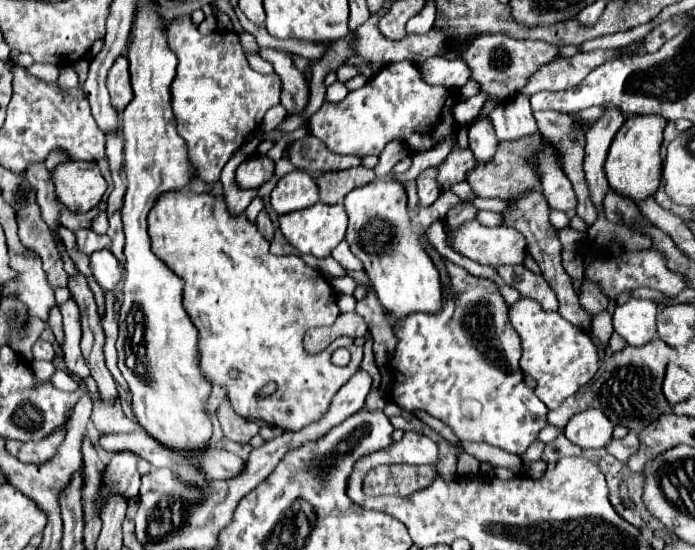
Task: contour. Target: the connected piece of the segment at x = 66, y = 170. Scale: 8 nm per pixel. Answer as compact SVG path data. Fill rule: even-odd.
M61 162L51 172L51 182L55 184L57 200L73 212L87 212L95 208L107 190L107 182L95 162Z

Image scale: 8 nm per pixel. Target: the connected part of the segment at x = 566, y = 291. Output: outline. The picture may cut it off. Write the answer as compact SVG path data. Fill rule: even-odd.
M535 190L535 192L531 192L529 196L511 202L511 208L505 212L505 226L513 226L513 228L517 228L517 230L525 236L527 248L529 248L529 252L533 254L535 262L539 264L543 278L549 282L549 286L555 290L555 294L557 294L557 298L559 298L559 314L561 314L567 322L571 322L573 326L577 326L577 328L589 332L593 316L581 306L579 296L577 296L577 292L573 290L573 282L571 282L571 278L565 274L565 270L563 270L563 266L561 266L561 244L559 244L559 238L557 238L557 230L549 224L549 218L547 218L547 216L549 216L547 200L545 200L545 196L543 196L541 192Z

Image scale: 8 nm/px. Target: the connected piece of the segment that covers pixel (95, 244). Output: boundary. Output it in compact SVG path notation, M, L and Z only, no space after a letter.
M79 228L75 232L75 242L77 242L77 250L83 252L85 256L91 256L95 250L109 248L111 244L107 234L95 234L93 230L85 230L85 228Z

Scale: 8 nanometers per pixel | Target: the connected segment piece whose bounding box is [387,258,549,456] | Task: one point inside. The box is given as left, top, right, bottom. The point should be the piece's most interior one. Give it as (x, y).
(461, 365)

